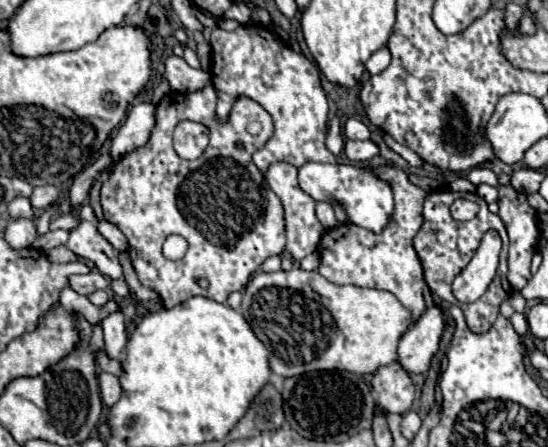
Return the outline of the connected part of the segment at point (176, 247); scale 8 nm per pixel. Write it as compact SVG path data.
M173 235L171 239L167 239L167 243L163 245L163 255L167 259L181 259L187 251L187 241L181 239L179 235Z

